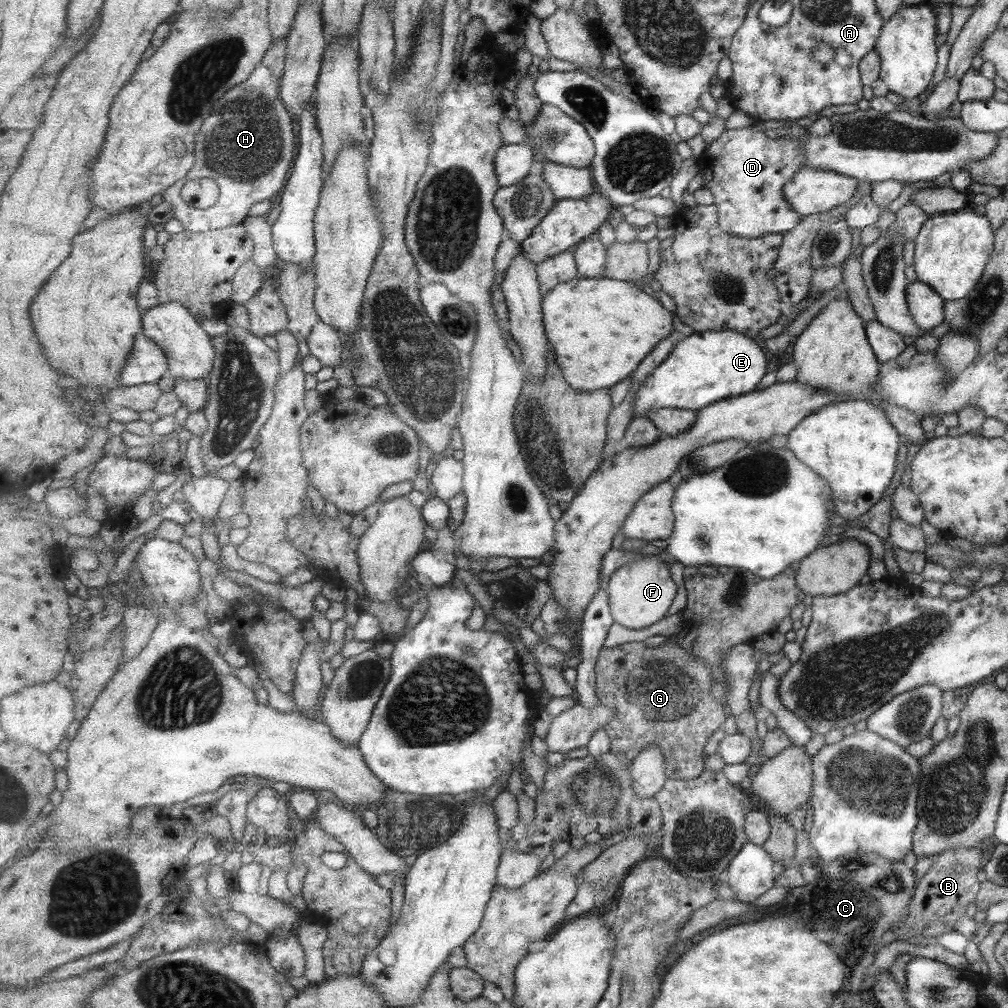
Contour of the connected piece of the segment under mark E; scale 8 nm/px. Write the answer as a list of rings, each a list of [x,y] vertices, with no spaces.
[[[733,329],[694,332],[679,341],[669,358],[644,380],[638,390],[634,418],[664,408],[700,411],[726,398],[740,397],[755,391],[767,370],[767,354],[755,338]]]

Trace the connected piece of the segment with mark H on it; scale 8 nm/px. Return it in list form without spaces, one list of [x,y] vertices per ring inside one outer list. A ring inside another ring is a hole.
[[[265,64],[257,66],[247,82],[224,94],[213,116],[205,120],[196,136],[196,161],[184,180],[162,194],[172,206],[185,231],[204,233],[238,225],[249,217],[247,210],[263,200],[272,200],[290,178],[295,160],[295,124],[281,100],[281,78]],[[211,178],[220,187],[217,204],[206,209],[193,208],[185,202],[182,190],[193,179]]]

